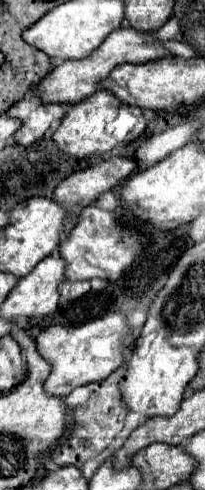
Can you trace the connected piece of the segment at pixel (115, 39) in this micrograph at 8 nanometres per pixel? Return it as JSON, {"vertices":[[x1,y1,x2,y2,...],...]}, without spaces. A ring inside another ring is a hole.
{"vertices":[[127,26,127,28,119,28,115,32,111,32,103,44,87,58,83,60,67,60,61,66,55,66,51,74,47,74,47,78,43,78,43,82,37,88,37,94,43,98,43,102,59,102,59,104,77,104,85,98,89,98,91,94,95,94,101,86,101,82,107,78,107,74,125,62,131,64,147,64,153,60,159,60,163,56,169,56,167,48,155,48,149,42,143,42,143,38,139,36,139,30]]}

